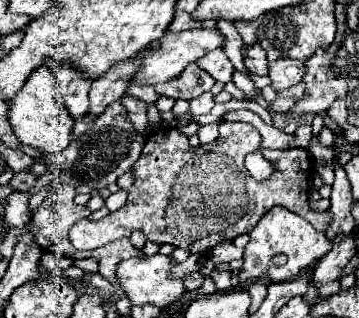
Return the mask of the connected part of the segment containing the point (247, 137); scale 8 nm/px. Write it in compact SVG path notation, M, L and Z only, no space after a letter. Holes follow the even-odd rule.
M221 123L221 135L207 145L191 147L185 133L177 131L175 127L161 127L153 131L147 137L147 143L143 147L141 159L133 165L135 183L129 189L127 203L115 211L103 217L101 221L89 221L81 219L77 221L71 231L71 243L79 251L89 251L95 247L101 247L109 241L119 241L129 237L133 231L143 231L149 241L155 241L159 245L171 243L175 247L189 249L191 253L205 253L213 245L221 241L231 241L237 235L249 233L257 221L271 209L271 207L285 207L303 219L307 219L317 231L325 231L331 217L319 217L309 209L309 179L313 175L313 161L307 153L307 149L267 149L267 159L275 165L275 173L263 181L257 183L249 171L243 165L243 159L247 153L259 149L259 133L253 125L247 123ZM197 183L209 183L213 187L215 183L221 183L221 191L217 191L217 199L221 199L221 207L225 207L225 215L241 215L241 219L233 219L225 231L213 231L213 235L205 235L205 239L177 239L177 235L169 235L169 199L173 199L173 187L197 187Z

